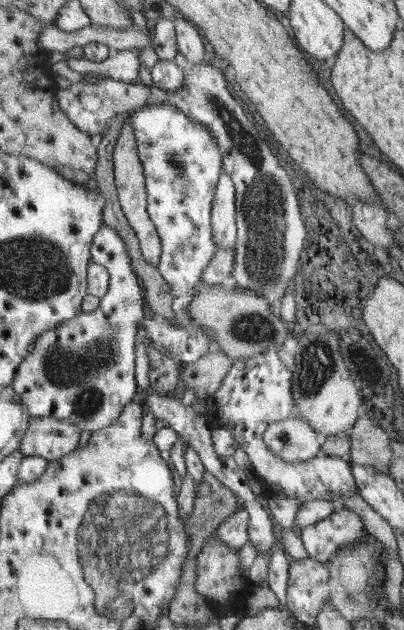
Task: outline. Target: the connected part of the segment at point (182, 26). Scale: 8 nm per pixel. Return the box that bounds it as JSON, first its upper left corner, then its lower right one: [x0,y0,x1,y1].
[174,16,206,67]

